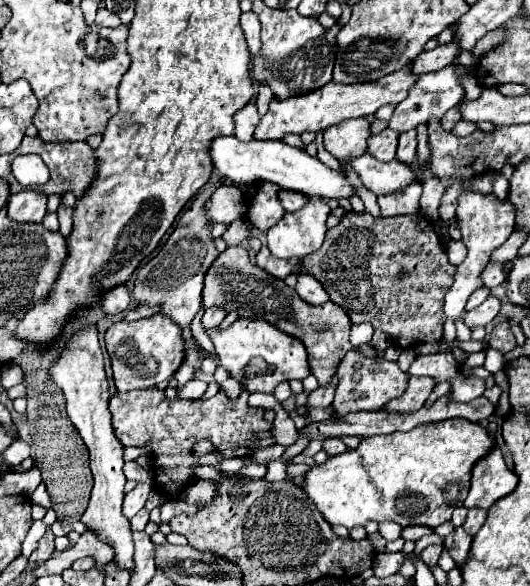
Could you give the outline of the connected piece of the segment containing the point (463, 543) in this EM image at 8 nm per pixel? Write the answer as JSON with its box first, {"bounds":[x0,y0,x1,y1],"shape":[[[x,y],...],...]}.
{"bounds":[443,526,473,566],"shape":[[[461,526],[455,528],[453,534],[443,538],[443,546],[449,548],[449,554],[457,562],[457,566],[463,566],[467,562],[467,554],[471,550],[471,542],[473,542],[473,538]]]}

